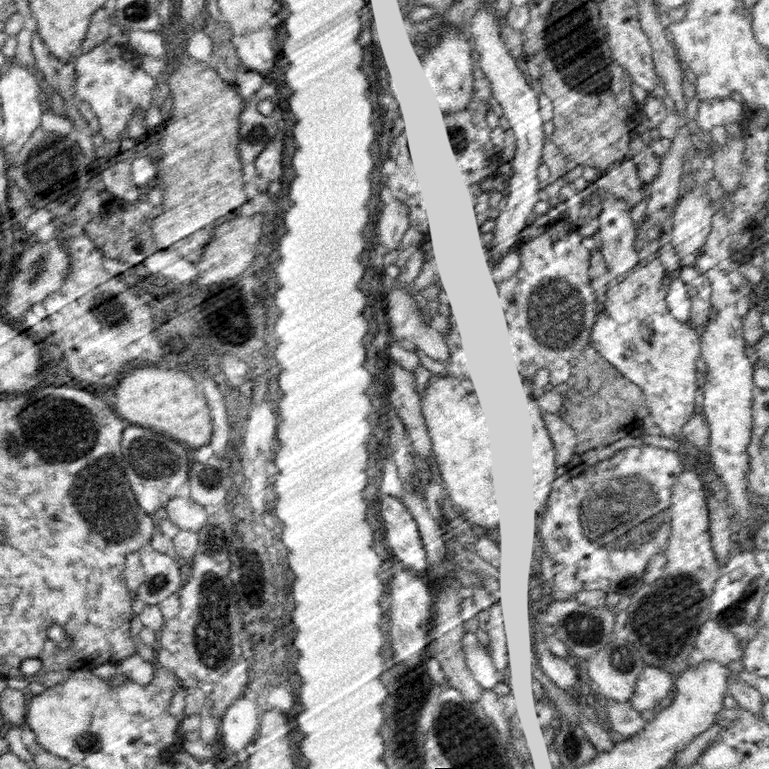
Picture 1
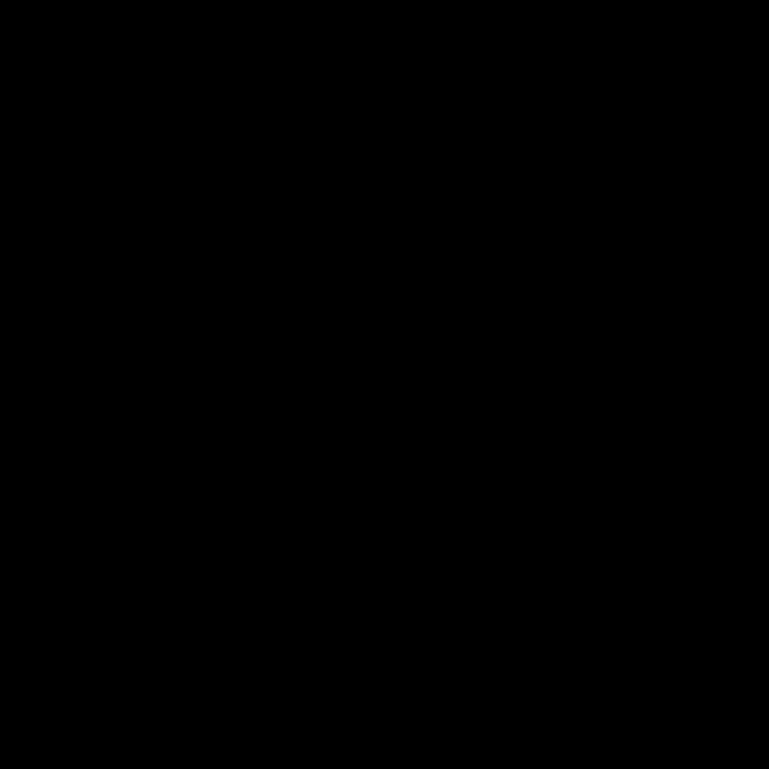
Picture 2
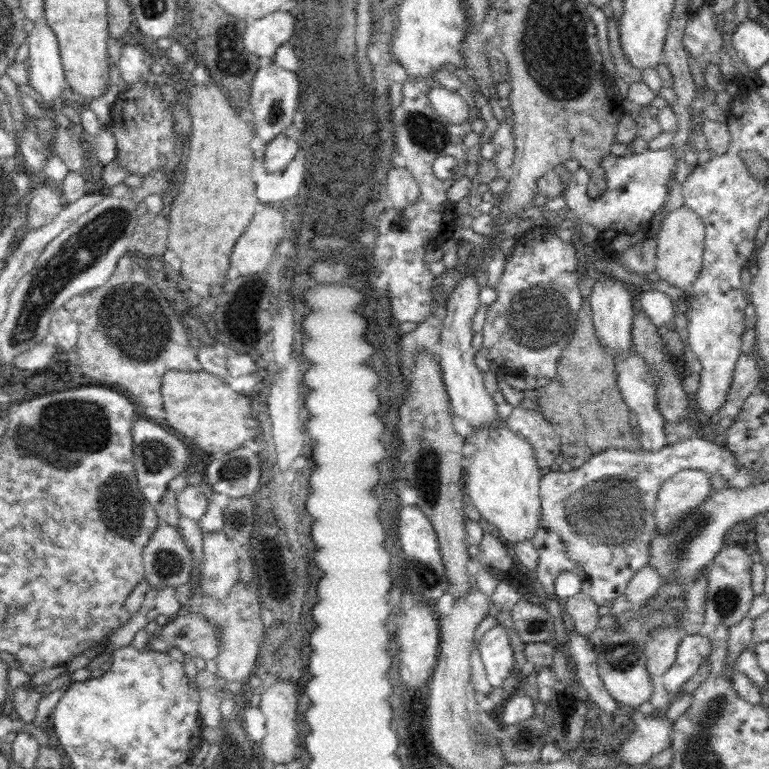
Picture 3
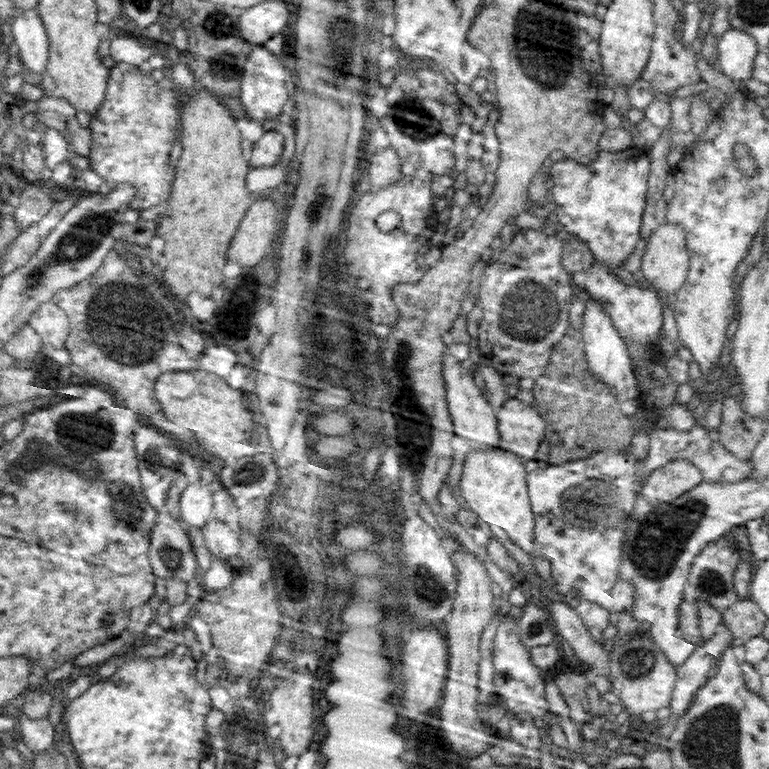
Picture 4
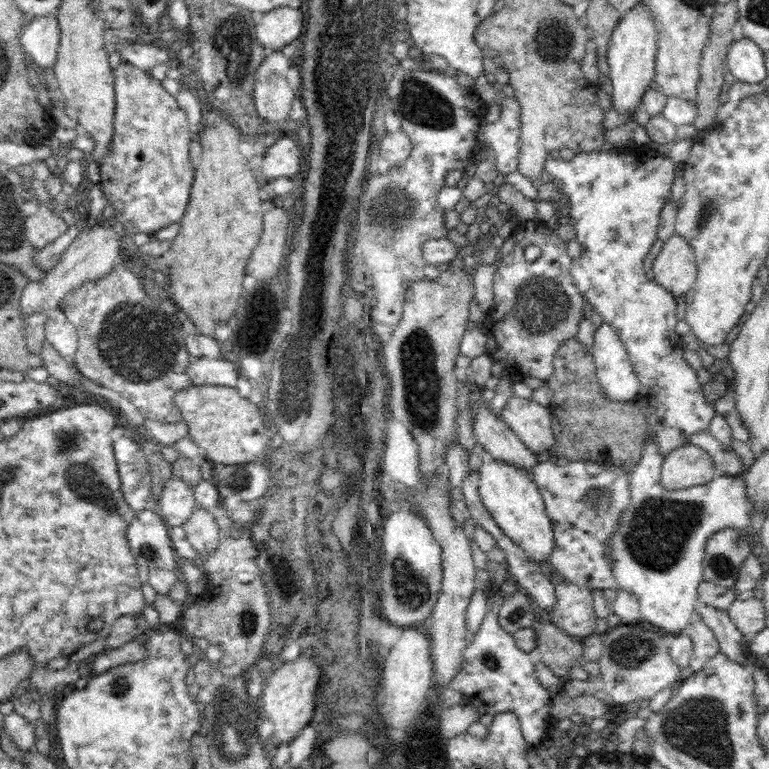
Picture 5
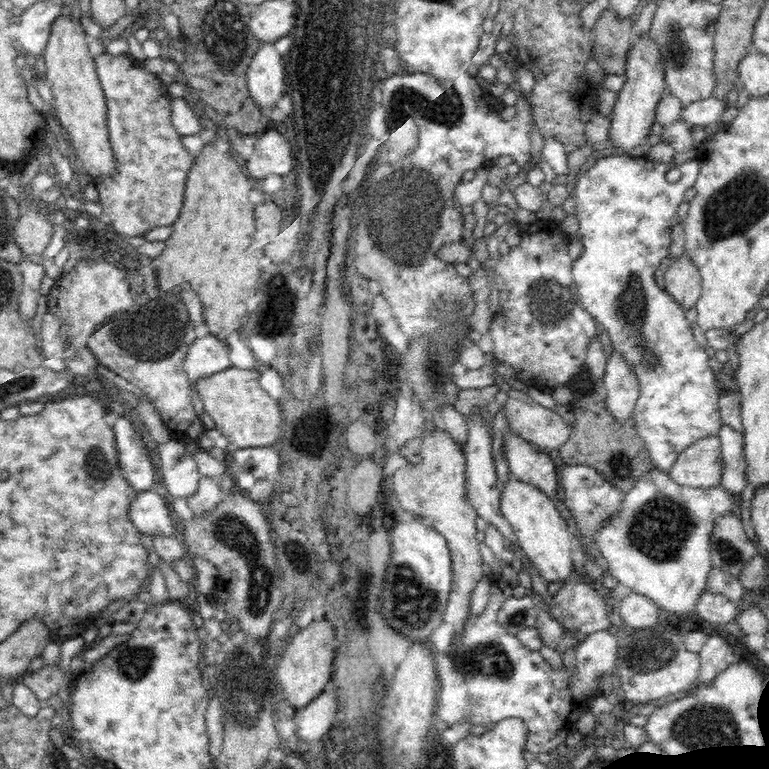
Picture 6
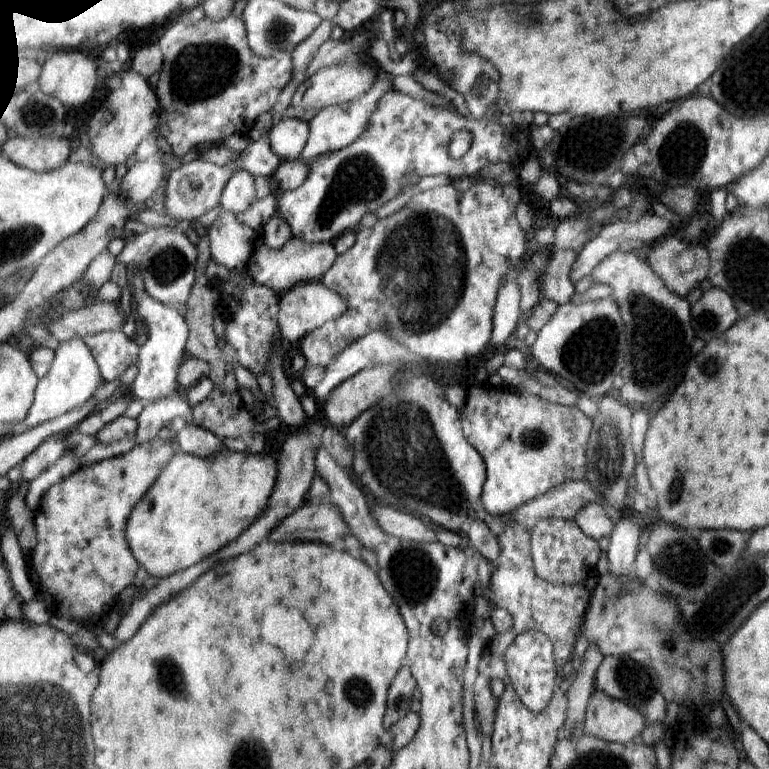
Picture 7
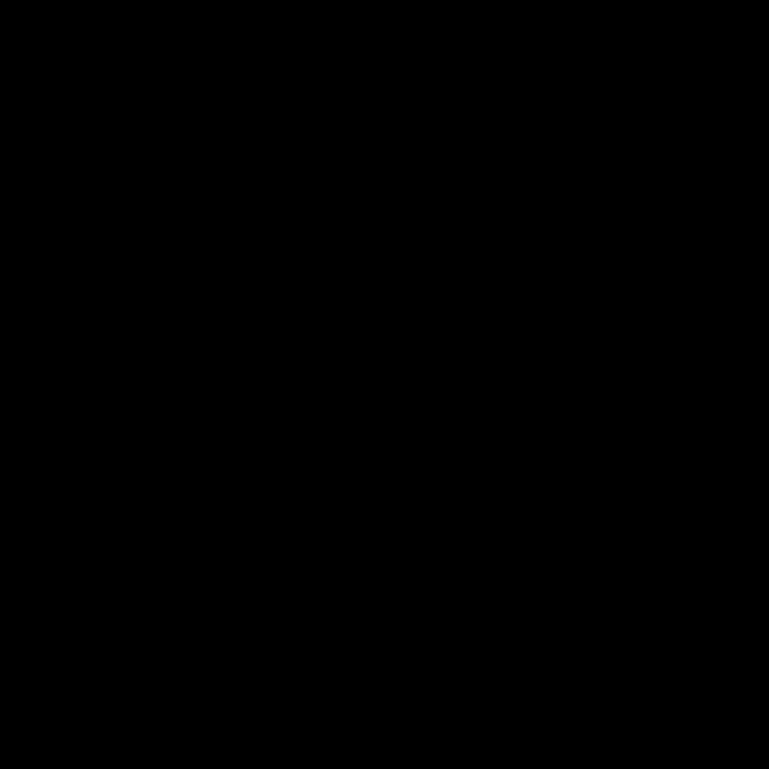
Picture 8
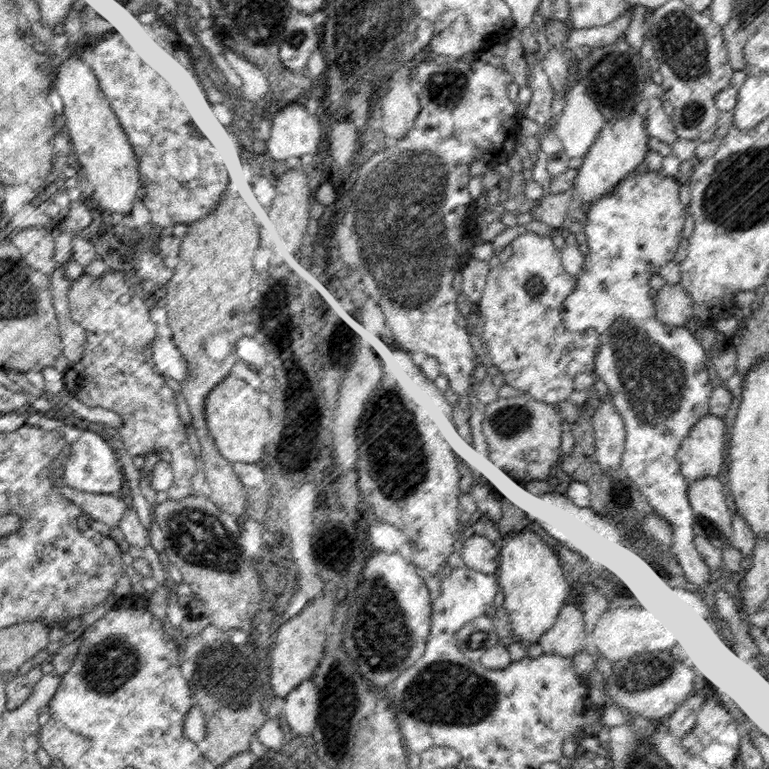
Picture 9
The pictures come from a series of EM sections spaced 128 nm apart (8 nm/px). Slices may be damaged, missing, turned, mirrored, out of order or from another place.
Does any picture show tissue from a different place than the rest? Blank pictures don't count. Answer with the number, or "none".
7

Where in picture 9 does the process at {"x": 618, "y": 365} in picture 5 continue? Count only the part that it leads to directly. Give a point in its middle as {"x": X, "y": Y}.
{"x": 610, "y": 428}

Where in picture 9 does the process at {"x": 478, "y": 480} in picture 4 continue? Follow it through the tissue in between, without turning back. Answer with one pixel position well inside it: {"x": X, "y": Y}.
{"x": 529, "y": 572}

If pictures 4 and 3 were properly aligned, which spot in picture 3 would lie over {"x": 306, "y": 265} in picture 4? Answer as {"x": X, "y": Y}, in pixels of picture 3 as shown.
{"x": 317, "y": 269}

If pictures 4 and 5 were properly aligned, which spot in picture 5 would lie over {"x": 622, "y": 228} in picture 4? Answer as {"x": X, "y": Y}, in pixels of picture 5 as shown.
{"x": 633, "y": 223}

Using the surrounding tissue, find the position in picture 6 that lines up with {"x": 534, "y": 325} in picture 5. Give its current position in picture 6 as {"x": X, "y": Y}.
{"x": 545, "y": 326}

